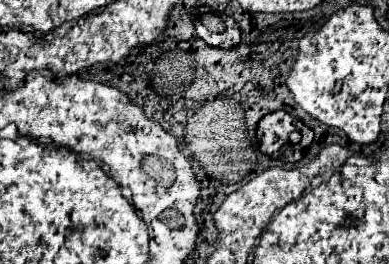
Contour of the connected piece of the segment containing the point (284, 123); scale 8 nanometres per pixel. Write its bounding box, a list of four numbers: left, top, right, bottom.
[258,111,312,163]

